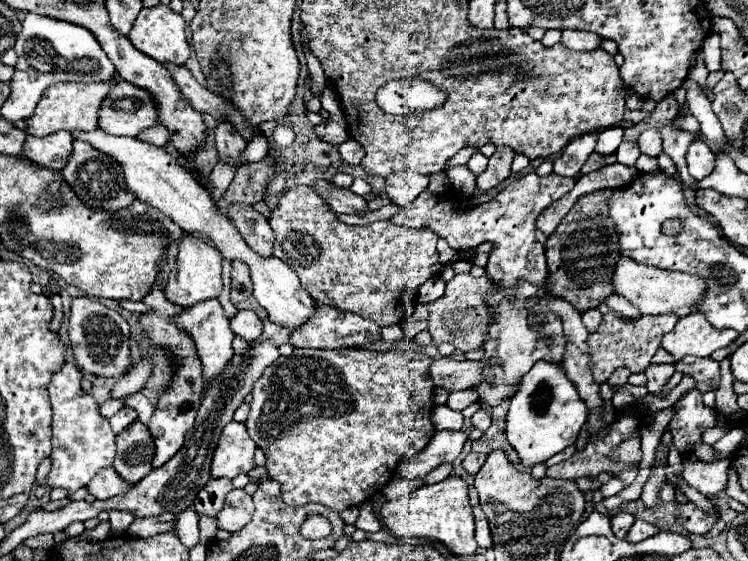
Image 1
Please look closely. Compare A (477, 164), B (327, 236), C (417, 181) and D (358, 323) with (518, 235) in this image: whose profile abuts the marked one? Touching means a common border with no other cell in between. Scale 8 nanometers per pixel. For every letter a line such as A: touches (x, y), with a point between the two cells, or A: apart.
A: apart
B: touches (415, 228)
C: touches (415, 199)
D: apart

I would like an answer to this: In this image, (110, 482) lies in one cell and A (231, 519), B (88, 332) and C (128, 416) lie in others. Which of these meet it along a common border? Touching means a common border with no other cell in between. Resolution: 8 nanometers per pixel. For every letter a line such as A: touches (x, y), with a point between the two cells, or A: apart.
A: apart
B: apart
C: apart

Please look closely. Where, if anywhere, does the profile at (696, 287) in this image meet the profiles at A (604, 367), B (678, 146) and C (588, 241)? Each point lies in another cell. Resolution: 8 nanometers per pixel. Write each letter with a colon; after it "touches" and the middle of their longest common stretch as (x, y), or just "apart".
A: touches (663, 314)
B: apart
C: touches (614, 274)

